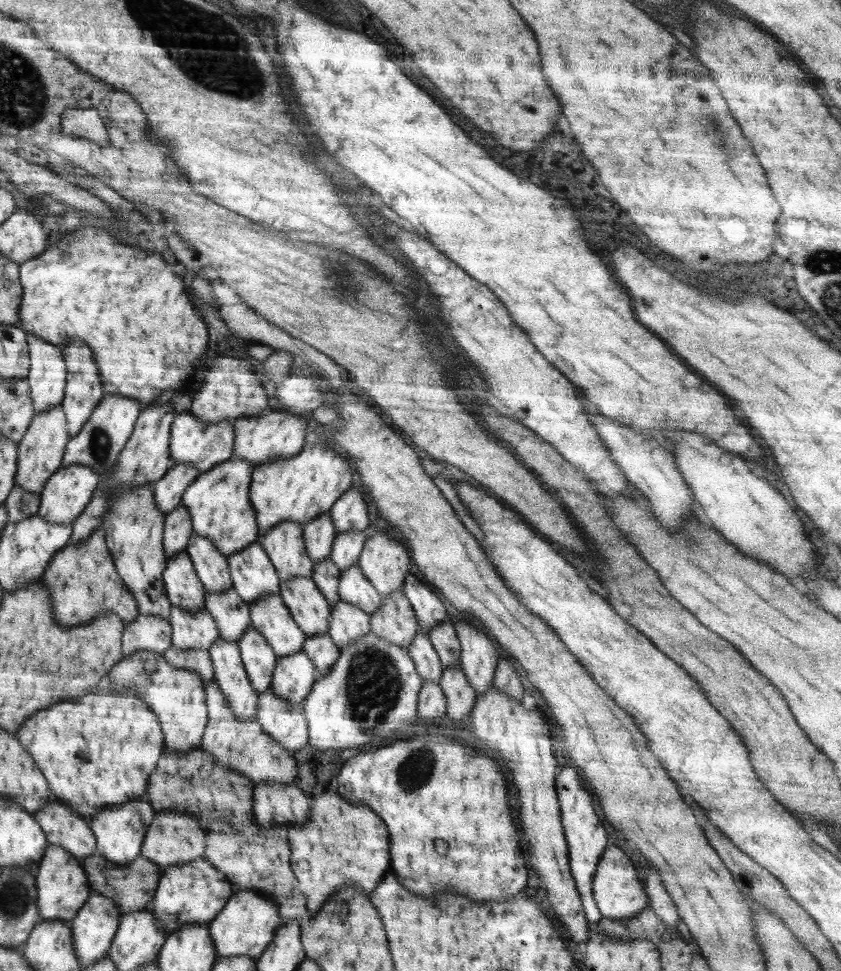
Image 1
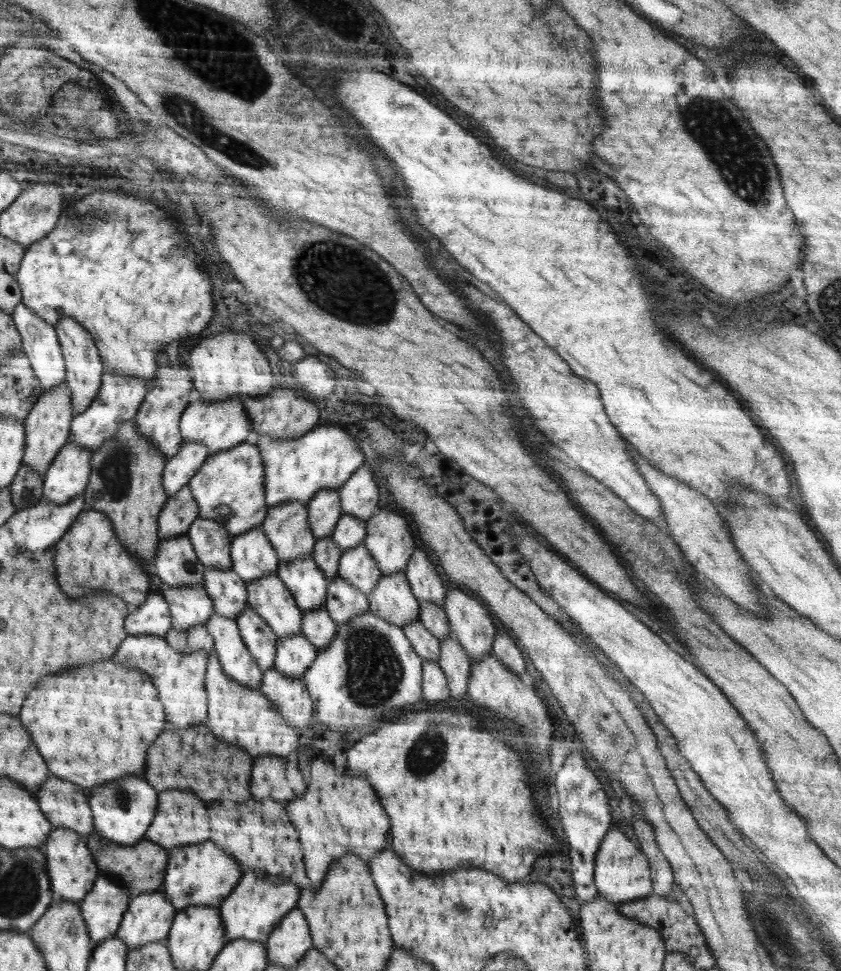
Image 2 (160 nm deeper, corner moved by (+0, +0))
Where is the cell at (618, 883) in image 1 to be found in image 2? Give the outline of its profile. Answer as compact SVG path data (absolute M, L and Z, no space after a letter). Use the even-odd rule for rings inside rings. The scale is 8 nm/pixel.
M617 827L604 836L599 852L595 858L596 868L594 872L594 883L598 892L610 902L620 905L628 901L647 897L653 892L653 884L648 859L636 848L624 832Z

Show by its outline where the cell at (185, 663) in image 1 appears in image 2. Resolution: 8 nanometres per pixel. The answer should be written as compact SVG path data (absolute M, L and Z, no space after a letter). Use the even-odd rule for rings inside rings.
M196 625L189 631L182 632L176 630L174 627L165 634L165 639L173 649L177 649L180 652L193 653L196 651L202 651L210 658L212 652L214 652L214 638L205 625Z

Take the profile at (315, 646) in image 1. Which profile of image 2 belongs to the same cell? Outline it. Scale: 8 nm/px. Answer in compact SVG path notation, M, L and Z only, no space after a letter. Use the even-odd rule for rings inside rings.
M326 606L302 614L302 634L321 651L333 641L337 631L337 624L332 620Z

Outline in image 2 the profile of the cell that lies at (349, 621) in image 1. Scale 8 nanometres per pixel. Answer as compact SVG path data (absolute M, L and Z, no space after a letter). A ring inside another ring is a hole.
M340 576L328 583L327 592L327 611L337 628L369 610L367 596Z

